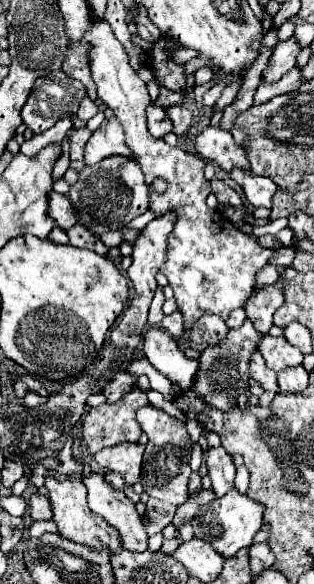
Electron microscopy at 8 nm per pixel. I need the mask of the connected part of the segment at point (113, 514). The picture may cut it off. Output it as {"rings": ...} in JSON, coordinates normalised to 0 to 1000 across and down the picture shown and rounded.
{"rings":[[[293,808],[261,815],[261,822],[293,849],[293,877],[325,884],[382,911],[395,938],[420,945],[471,942],[471,914],[459,911],[452,887],[439,884],[420,856],[408,856],[395,842],[357,836],[357,829],[338,825],[325,812]]]}

